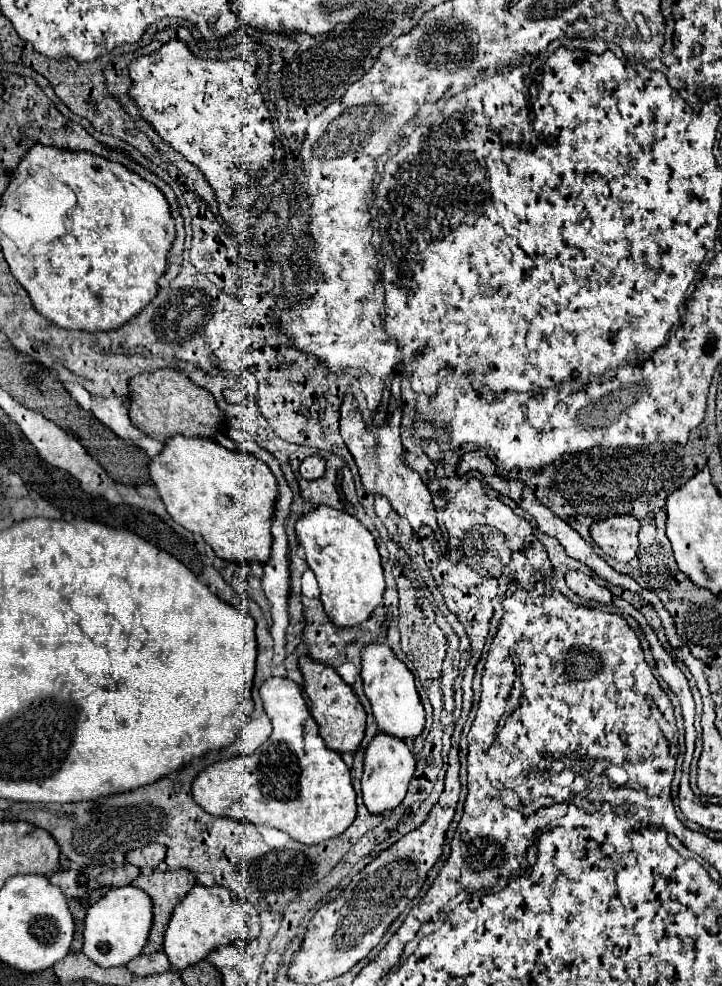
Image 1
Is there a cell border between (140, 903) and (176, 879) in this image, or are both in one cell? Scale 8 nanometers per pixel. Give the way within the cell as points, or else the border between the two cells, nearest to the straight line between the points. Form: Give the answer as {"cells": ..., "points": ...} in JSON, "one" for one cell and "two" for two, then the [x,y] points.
{"cells":"two","points":[[132,885],[143,890],[152,900],[153,921],[142,953]]}

